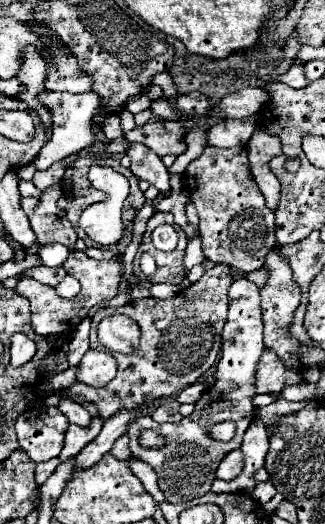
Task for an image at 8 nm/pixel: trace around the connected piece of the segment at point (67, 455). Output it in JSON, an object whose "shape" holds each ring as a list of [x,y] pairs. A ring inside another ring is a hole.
{"shape":[[[96,417],[88,429],[80,429],[78,425],[70,425],[70,429],[68,429],[68,433],[66,433],[64,449],[62,449],[60,457],[58,457],[60,463],[64,463],[64,461],[76,457],[76,455],[80,453],[80,449],[82,449],[84,445],[88,445],[88,443],[90,443],[98,433],[100,433],[102,423],[104,423],[104,419]]]}

